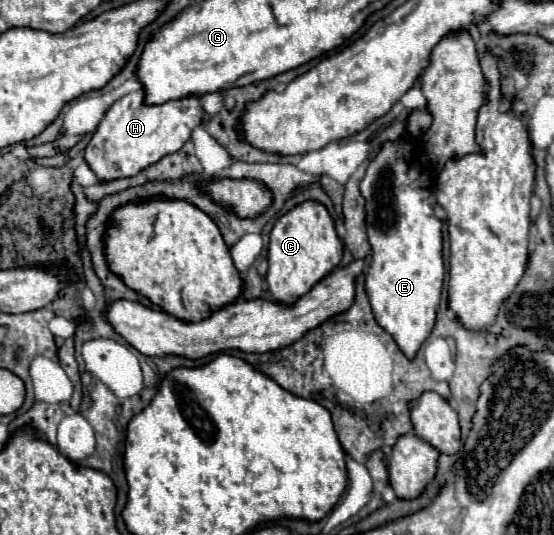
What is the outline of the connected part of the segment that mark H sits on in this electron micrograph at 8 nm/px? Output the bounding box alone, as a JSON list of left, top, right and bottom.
[86,89,202,181]

